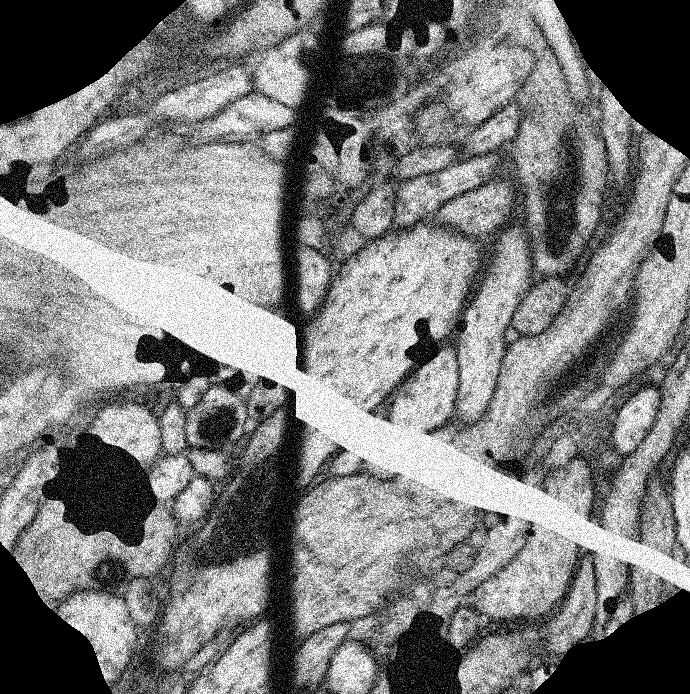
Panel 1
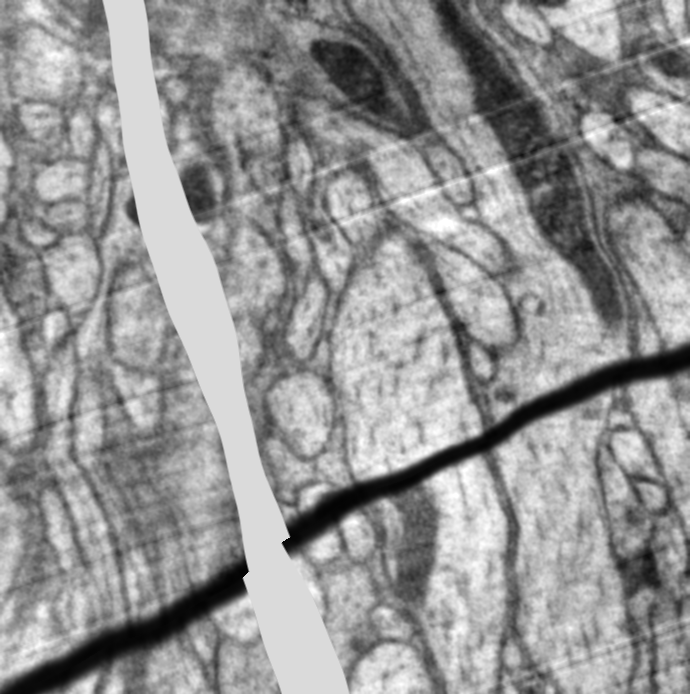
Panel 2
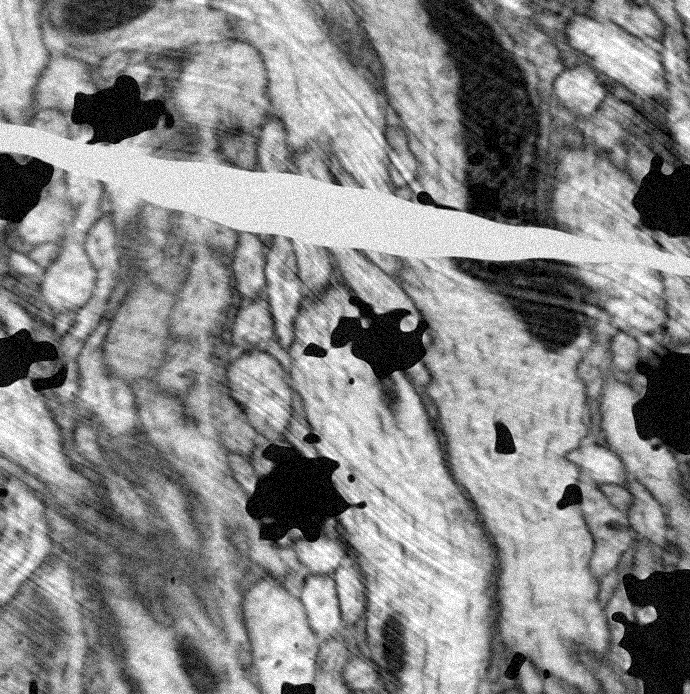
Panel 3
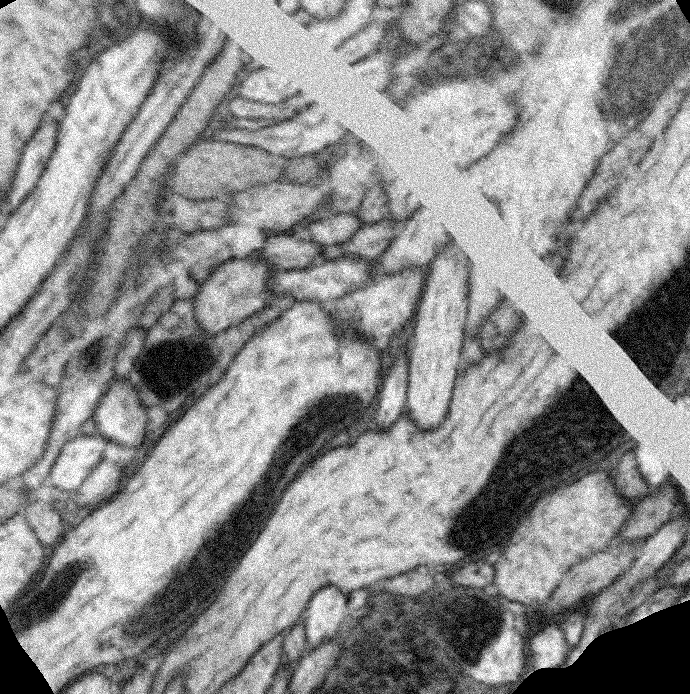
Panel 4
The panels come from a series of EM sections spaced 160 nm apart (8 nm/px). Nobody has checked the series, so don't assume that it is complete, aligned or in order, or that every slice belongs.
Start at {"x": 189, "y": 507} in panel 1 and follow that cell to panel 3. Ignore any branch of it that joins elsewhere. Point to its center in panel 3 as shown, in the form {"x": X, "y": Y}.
{"x": 352, "y": 592}

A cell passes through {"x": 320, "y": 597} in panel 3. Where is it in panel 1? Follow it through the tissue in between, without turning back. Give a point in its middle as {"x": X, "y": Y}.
{"x": 167, "y": 479}

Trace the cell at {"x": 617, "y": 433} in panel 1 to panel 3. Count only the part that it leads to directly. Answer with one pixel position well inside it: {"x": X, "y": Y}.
{"x": 581, "y": 91}

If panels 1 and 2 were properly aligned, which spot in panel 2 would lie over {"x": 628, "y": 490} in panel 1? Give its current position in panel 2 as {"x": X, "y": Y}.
{"x": 677, "y": 195}

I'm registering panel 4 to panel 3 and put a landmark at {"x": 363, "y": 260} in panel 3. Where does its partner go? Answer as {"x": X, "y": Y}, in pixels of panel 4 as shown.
{"x": 451, "y": 360}

